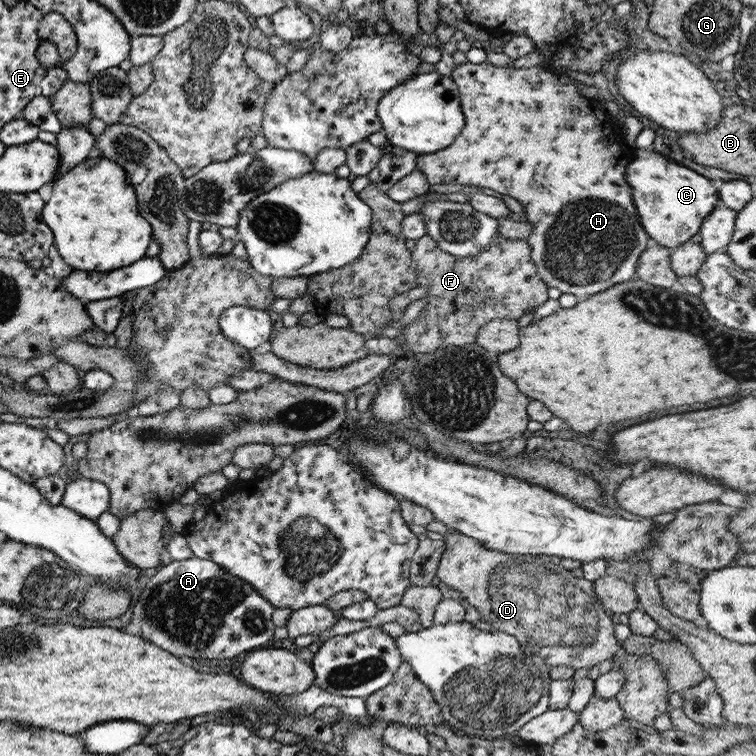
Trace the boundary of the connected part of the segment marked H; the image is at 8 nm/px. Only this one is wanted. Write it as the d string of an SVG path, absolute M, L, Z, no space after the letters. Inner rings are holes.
M486 62L482 64L457 65L451 70L449 76L457 88L459 94L459 105L464 116L463 126L459 134L445 148L430 154L417 155L415 160L415 171L421 172L428 184L463 184L463 186L479 186L479 188L489 188L493 192L498 192L509 198L514 198L521 204L526 213L524 220L533 225L531 234L525 239L530 246L530 259L536 268L541 282L549 288L557 288L561 293L573 294L577 298L581 296L591 296L596 292L601 292L607 287L617 283L628 281L635 277L637 257L647 244L648 236L641 226L637 211L631 200L631 189L624 179L627 164L638 153L634 147L626 148L622 144L622 133L614 124L613 118L609 116L603 104L599 101L581 97L575 87L573 78L568 77L565 72L552 72L545 70L540 65L535 68L514 68L513 66L492 66Z

